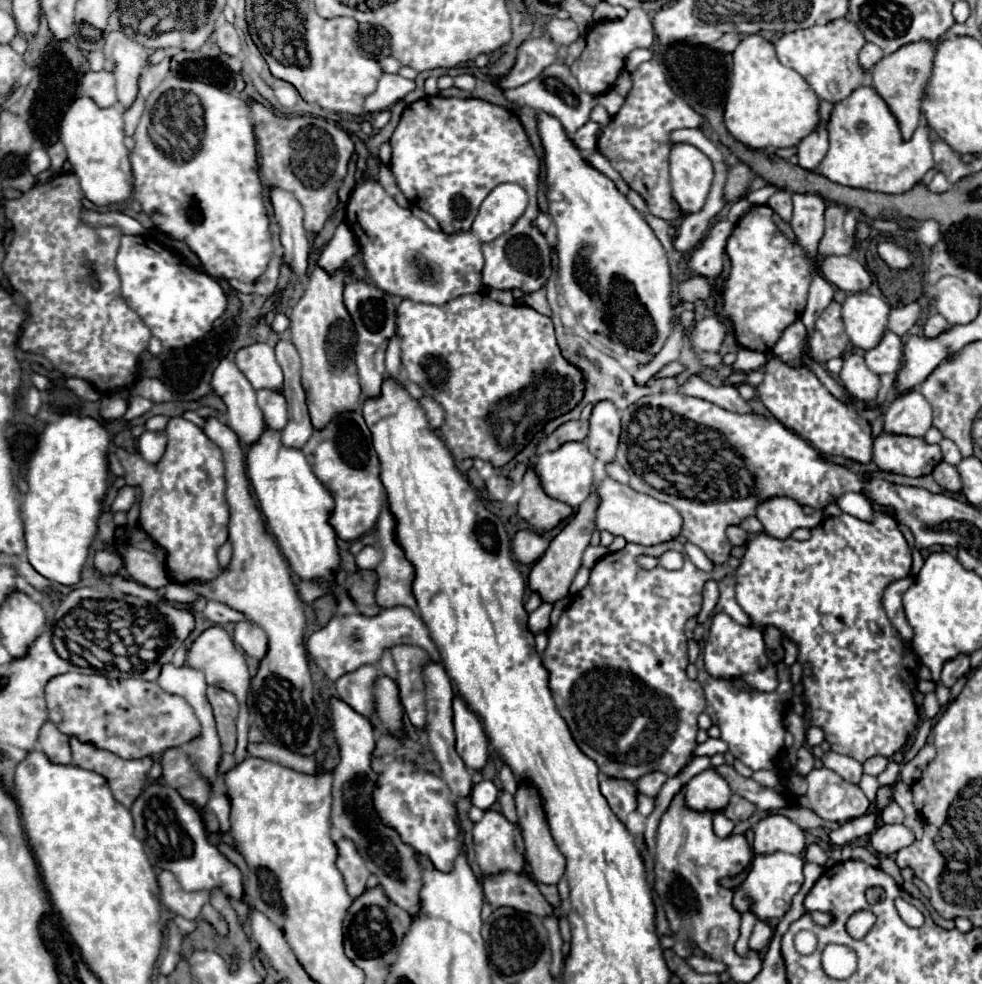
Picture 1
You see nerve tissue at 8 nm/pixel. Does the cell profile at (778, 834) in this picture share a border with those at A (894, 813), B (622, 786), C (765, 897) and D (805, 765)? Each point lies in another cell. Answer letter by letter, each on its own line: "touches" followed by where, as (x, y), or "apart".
A: apart
B: apart
C: touches (779, 851)
D: apart

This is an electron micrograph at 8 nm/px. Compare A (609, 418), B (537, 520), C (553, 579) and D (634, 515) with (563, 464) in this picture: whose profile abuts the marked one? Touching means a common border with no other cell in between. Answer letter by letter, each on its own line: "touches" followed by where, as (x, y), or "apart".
A: touches (590, 451)
B: touches (546, 491)
C: touches (583, 501)
D: touches (592, 486)

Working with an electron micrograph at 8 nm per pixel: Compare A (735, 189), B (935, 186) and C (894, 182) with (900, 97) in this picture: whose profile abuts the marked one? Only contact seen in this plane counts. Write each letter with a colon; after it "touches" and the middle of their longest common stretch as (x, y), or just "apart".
A: apart
B: apart
C: touches (892, 114)

